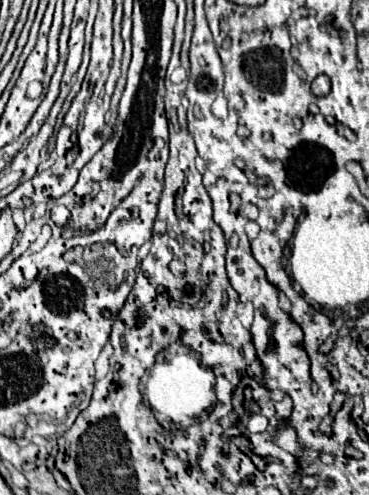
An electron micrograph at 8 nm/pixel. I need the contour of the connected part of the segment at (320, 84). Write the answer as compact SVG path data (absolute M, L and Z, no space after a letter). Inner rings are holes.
M323 74L317 76L311 84L311 92L315 96L325 96L325 94L329 94L329 90L331 90L331 80L327 80L327 76L323 76Z

